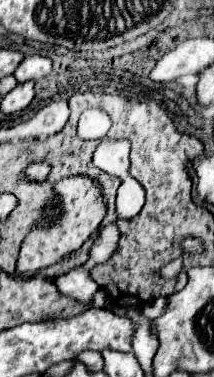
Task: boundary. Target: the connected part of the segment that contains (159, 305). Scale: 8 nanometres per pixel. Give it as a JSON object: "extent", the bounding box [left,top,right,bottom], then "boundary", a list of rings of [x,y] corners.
{"extent":[144,298,168,318],"boundary":[[[156,298],[156,300],[150,302],[148,306],[144,306],[144,314],[146,314],[148,318],[158,318],[158,316],[164,314],[166,304],[168,304],[168,298]]]}

